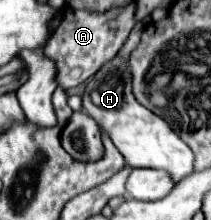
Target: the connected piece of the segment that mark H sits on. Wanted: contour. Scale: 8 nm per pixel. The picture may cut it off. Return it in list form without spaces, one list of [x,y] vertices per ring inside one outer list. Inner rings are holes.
[[[116,56],[112,62],[106,62],[106,66],[102,66],[102,70],[88,80],[82,106],[110,136],[128,166],[166,170],[174,182],[180,182],[194,172],[194,152],[190,146],[186,146],[186,142],[182,142],[182,138],[178,138],[178,134],[174,134],[174,130],[170,130],[160,116],[152,114],[134,100],[130,68],[122,58]]]

